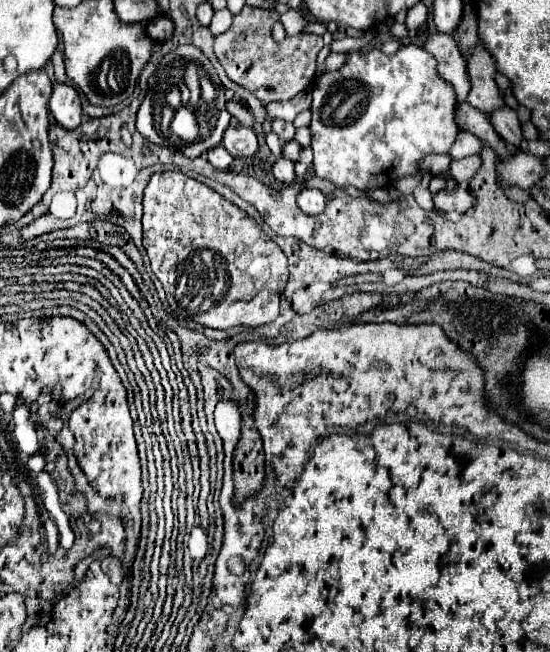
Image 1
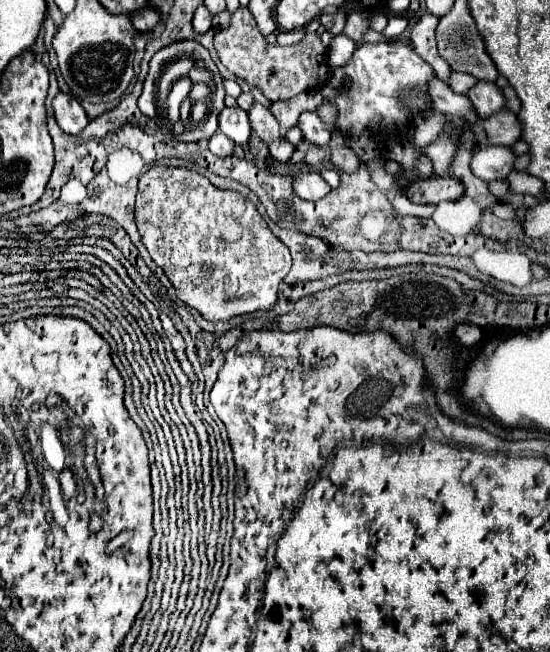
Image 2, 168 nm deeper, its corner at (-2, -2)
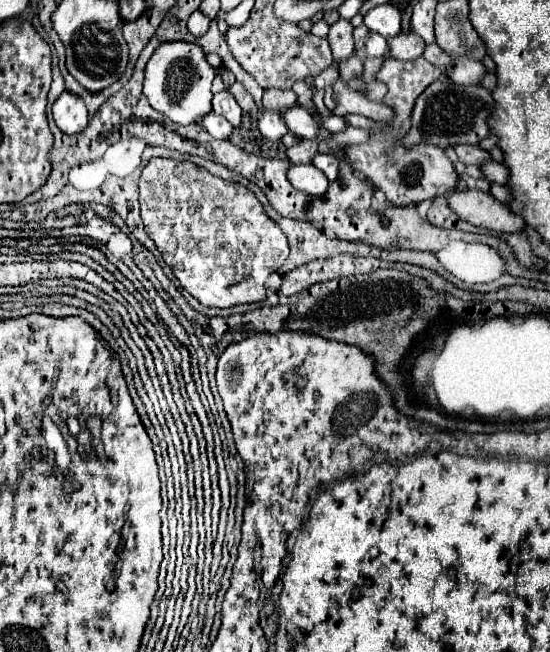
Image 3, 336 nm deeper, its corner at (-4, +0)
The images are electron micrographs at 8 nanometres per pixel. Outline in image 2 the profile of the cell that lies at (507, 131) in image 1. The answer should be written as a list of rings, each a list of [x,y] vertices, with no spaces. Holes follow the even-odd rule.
[[[479,81],[467,95],[473,103],[473,107],[477,109],[479,117],[481,119],[487,119],[491,117],[493,113],[501,113],[505,111],[505,97],[501,93],[501,89],[493,83],[485,83],[485,81]]]

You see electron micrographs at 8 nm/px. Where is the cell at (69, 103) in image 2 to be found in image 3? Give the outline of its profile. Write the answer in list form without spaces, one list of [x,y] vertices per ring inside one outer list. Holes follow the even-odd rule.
[[[63,91],[59,99],[53,103],[53,119],[63,133],[73,135],[73,133],[81,133],[87,127],[89,115],[79,95],[71,91]]]

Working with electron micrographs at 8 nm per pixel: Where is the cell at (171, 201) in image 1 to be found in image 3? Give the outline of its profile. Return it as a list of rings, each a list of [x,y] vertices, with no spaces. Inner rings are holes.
[[[155,157],[141,173],[139,201],[147,235],[155,241],[181,287],[195,299],[207,307],[235,307],[265,299],[265,279],[283,265],[289,255],[289,245],[281,227],[267,217],[249,189],[235,181],[215,177],[191,161]]]

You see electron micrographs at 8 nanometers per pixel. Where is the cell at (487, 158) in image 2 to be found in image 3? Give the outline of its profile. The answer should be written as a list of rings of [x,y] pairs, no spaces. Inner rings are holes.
[[[455,145],[453,149],[455,149],[455,153],[457,153],[457,157],[459,157],[461,163],[479,165],[479,163],[483,163],[483,161],[489,159],[489,153],[483,151],[483,149],[479,149],[477,145]]]

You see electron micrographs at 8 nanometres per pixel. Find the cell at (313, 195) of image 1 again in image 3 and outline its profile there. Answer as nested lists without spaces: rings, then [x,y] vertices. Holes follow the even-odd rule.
[[[291,165],[291,169],[287,171],[287,179],[289,183],[299,189],[299,191],[305,191],[309,195],[323,195],[329,187],[329,181],[327,177],[315,167],[315,165]]]

